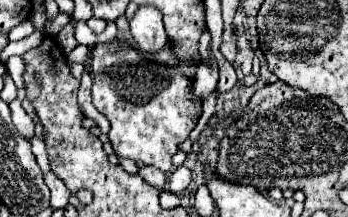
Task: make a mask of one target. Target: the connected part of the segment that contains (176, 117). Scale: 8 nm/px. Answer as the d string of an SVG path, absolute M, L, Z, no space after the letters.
M119 42L93 46L89 74L93 78L93 104L111 122L109 140L115 154L169 174L177 146L189 138L195 118L201 112L201 106L191 94L191 80L179 68L169 70Z

